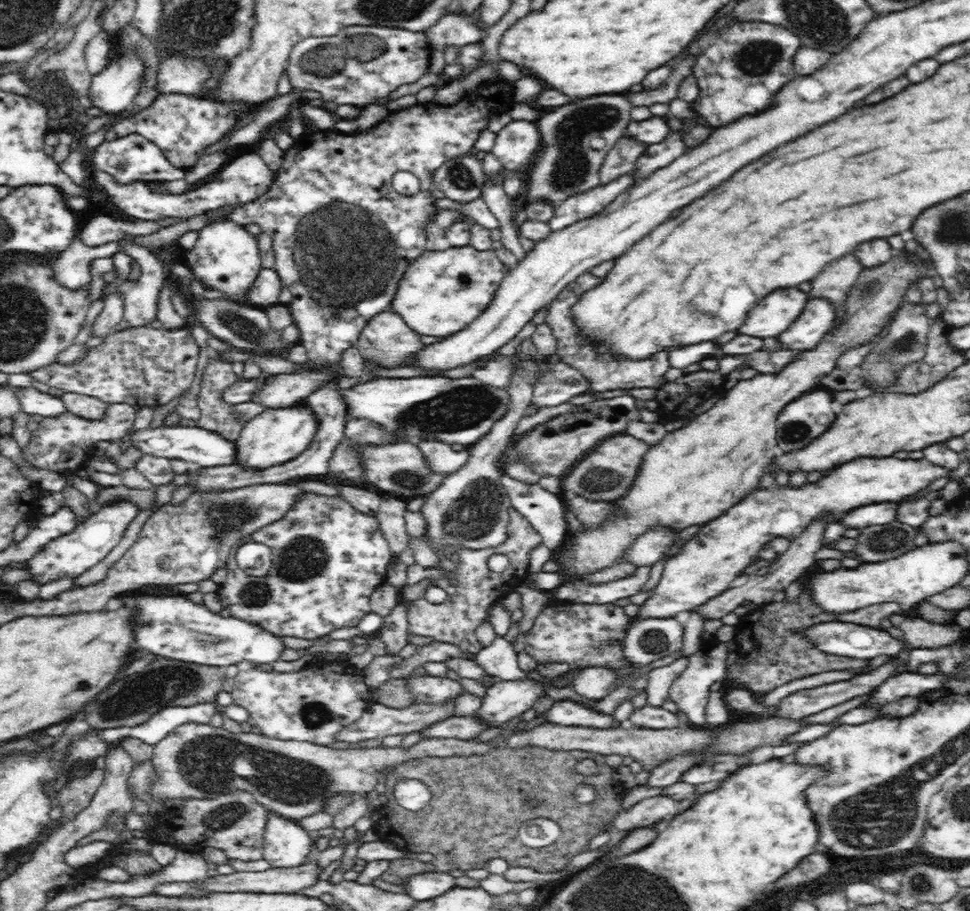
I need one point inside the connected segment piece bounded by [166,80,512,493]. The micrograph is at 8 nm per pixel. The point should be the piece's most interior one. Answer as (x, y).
(342, 236)

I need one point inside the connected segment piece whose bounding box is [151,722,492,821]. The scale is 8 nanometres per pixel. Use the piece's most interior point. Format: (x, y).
(197, 761)

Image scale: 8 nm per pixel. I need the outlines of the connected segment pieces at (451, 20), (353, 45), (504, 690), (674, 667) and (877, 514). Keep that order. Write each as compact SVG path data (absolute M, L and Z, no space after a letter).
M460 14L444 15L434 27L423 30L428 49L434 51L450 50L482 42L484 40L485 30L482 26L472 24L470 18L460 16Z
M341 28L334 36L338 38L332 38L330 44L322 44L320 48L304 54L302 66L306 72L328 78L338 74L348 62L348 58L359 60L359 62L370 62L382 56L388 48L384 44L384 36L356 34L354 38L348 38L348 36L342 36Z
M532 679L496 681L486 688L480 700L482 704L472 717L484 723L486 729L500 727L532 709L534 702L544 696L546 684L548 682L538 684L532 682Z
M683 656L674 660L668 666L662 666L649 672L648 684L644 689L646 705L661 707L668 697L668 688L672 686L674 678L688 666L688 657Z
M883 502L878 504L868 504L848 511L838 524L842 524L848 529L864 529L868 526L891 524L895 520L894 508L898 506L896 502Z

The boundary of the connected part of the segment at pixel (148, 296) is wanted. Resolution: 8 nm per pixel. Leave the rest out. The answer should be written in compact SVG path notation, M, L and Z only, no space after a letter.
M124 234L119 240L120 246L125 247L125 253L135 259L141 266L141 275L136 281L126 280L120 282L112 294L118 294L123 297L124 312L123 319L128 327L146 327L150 326L158 318L158 303L162 287L165 285L165 268L155 252L144 248L141 244L133 242L136 236L133 234Z

